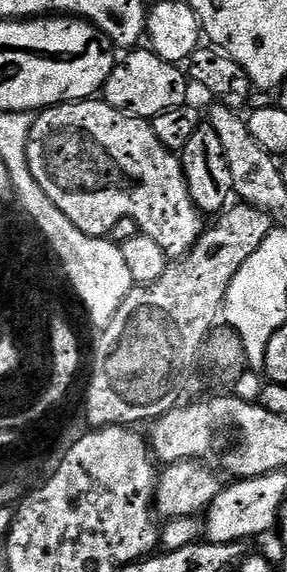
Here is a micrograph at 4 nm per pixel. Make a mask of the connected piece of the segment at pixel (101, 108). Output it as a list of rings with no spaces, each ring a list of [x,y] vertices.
[[[105,100],[63,102],[60,106],[45,107],[35,117],[32,132],[28,136],[28,168],[32,168],[32,176],[36,176],[36,184],[40,184],[40,188],[44,188],[44,192],[48,192],[52,204],[56,204],[56,208],[60,208],[60,212],[64,212],[64,216],[68,216],[68,220],[72,220],[72,224],[76,224],[76,228],[80,228],[80,232],[88,232],[93,238],[109,235],[110,229],[118,220],[131,217],[136,220],[141,233],[147,234],[152,240],[156,240],[157,244],[160,244],[160,248],[165,252],[167,259],[181,260],[190,253],[190,249],[198,242],[198,237],[204,233],[204,225],[202,226],[202,219],[204,218],[189,194],[189,186],[186,183],[181,157],[175,151],[166,150],[164,144],[160,144],[160,140],[156,140],[154,127],[147,119],[124,114],[122,111],[109,106]]]

